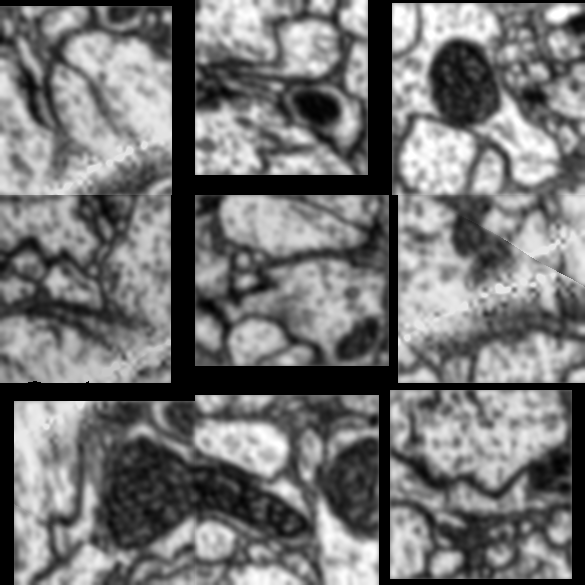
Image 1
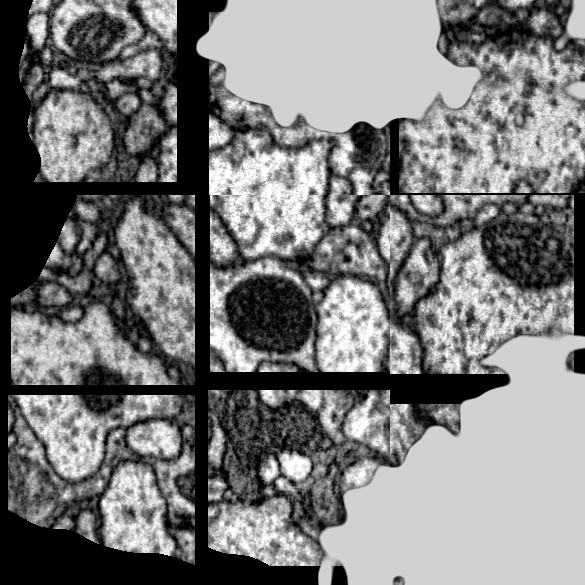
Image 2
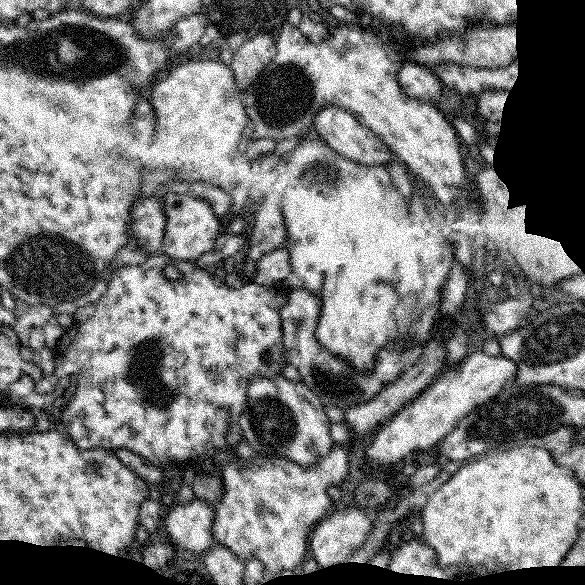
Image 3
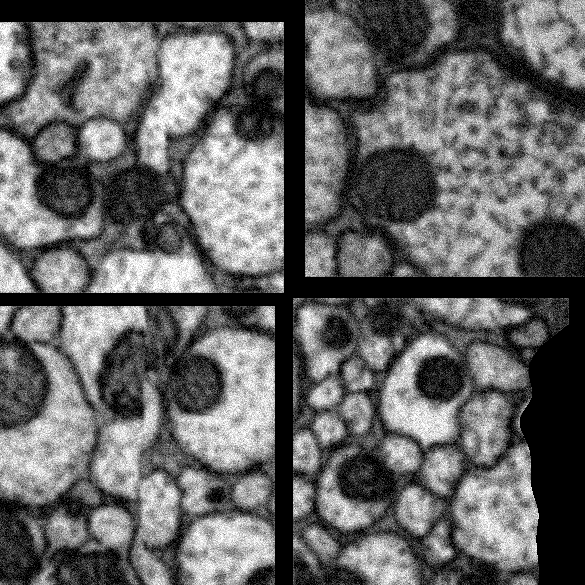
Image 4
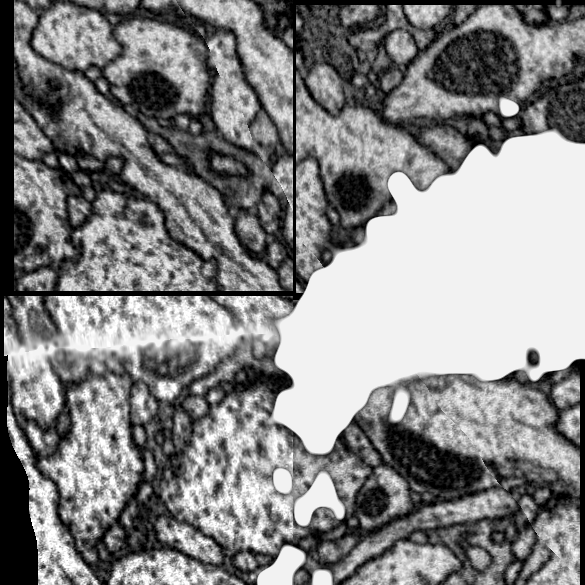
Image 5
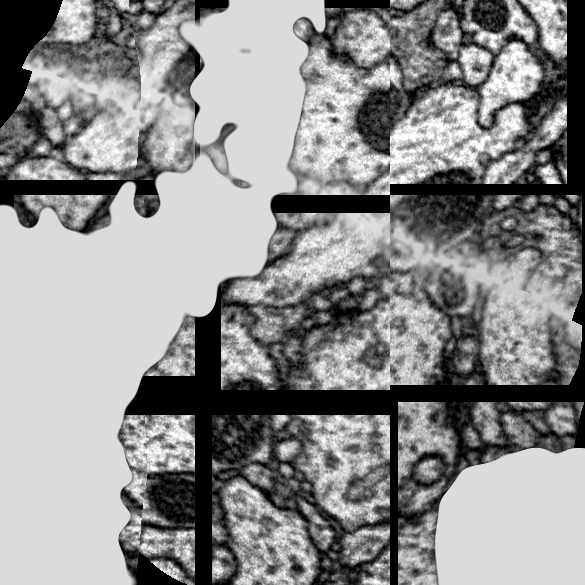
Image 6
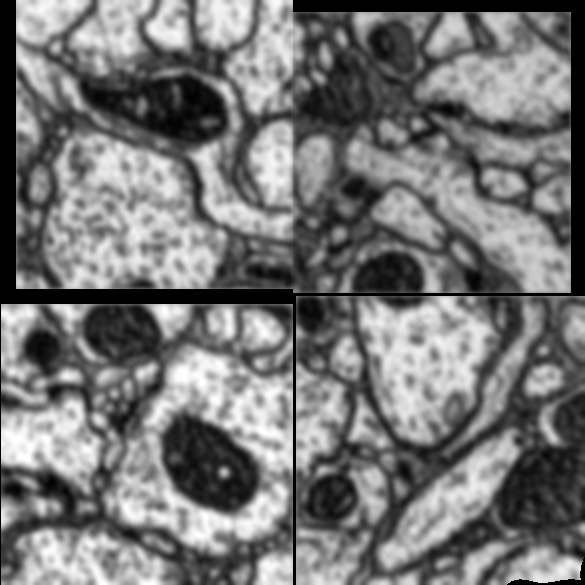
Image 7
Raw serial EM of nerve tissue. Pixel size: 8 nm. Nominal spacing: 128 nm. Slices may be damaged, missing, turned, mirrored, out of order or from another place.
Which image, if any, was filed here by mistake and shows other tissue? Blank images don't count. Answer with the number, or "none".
4

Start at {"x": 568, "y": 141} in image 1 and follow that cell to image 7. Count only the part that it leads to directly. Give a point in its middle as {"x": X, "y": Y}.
{"x": 389, "y": 135}

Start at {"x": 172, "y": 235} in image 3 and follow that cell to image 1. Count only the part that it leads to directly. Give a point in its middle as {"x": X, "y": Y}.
{"x": 213, "y": 541}

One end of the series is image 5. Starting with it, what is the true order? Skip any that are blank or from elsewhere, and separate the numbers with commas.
5, 6, 2, 3, 7, 1

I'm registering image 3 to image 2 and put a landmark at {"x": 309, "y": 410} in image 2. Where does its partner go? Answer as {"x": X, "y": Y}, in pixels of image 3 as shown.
{"x": 222, "y": 30}

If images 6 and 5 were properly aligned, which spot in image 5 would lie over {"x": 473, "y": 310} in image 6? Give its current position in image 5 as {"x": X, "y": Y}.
{"x": 366, "y": 541}

